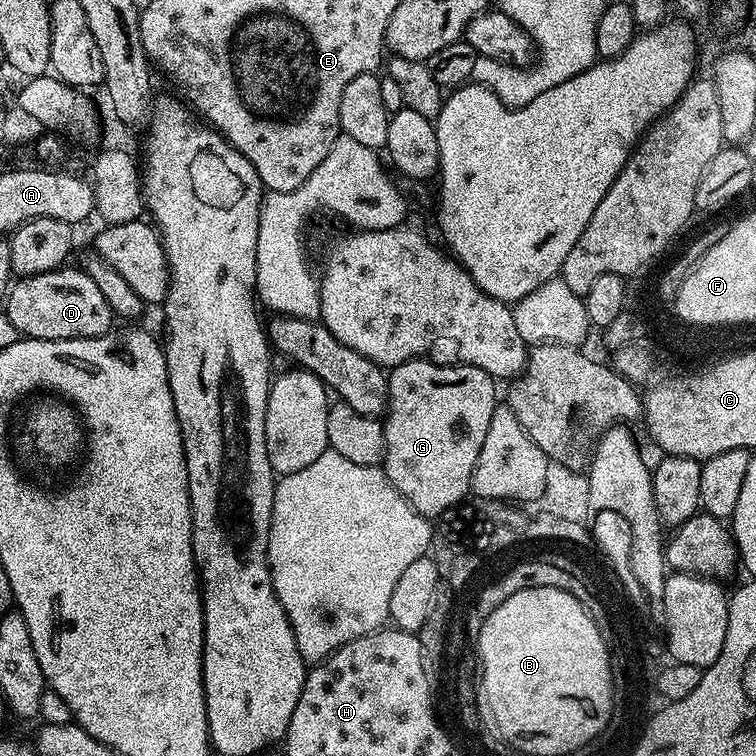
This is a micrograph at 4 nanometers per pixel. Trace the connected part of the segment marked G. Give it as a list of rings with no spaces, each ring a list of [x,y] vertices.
[[[430,359],[407,360],[387,373],[388,407],[383,417],[384,459],[386,478],[406,498],[406,502],[420,516],[438,518],[469,495],[478,450],[486,439],[490,418],[498,406],[497,381],[486,370],[469,364],[435,364]]]

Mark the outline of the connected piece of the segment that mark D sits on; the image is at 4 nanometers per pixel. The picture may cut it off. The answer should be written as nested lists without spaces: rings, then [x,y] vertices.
[[[61,266],[33,276],[21,276],[6,293],[6,313],[29,340],[98,338],[113,331],[114,317],[102,290],[79,267]]]

